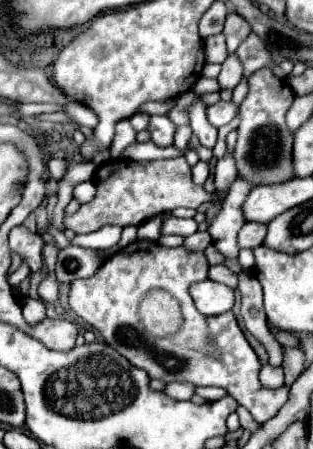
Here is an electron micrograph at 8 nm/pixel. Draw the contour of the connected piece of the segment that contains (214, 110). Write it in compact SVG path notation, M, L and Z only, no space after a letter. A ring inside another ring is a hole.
M218 102L218 104L212 104L212 106L208 106L208 122L214 126L214 128L220 128L220 126L224 126L224 124L230 124L232 120L234 120L234 116L236 116L236 104L232 104L232 102Z

